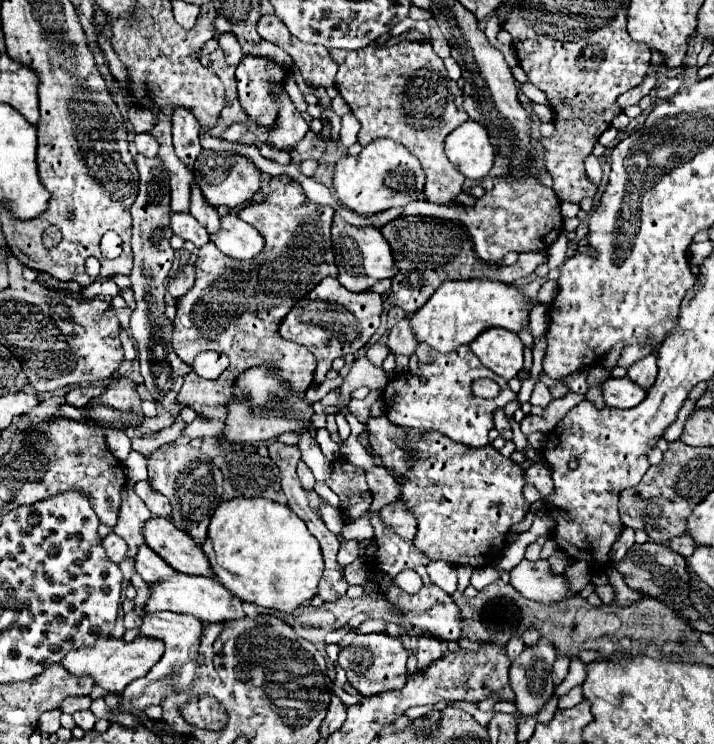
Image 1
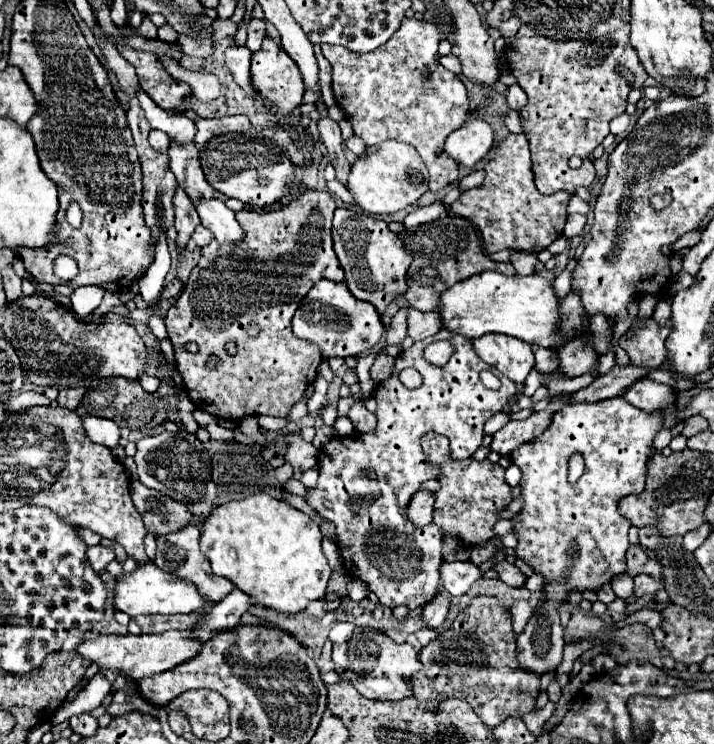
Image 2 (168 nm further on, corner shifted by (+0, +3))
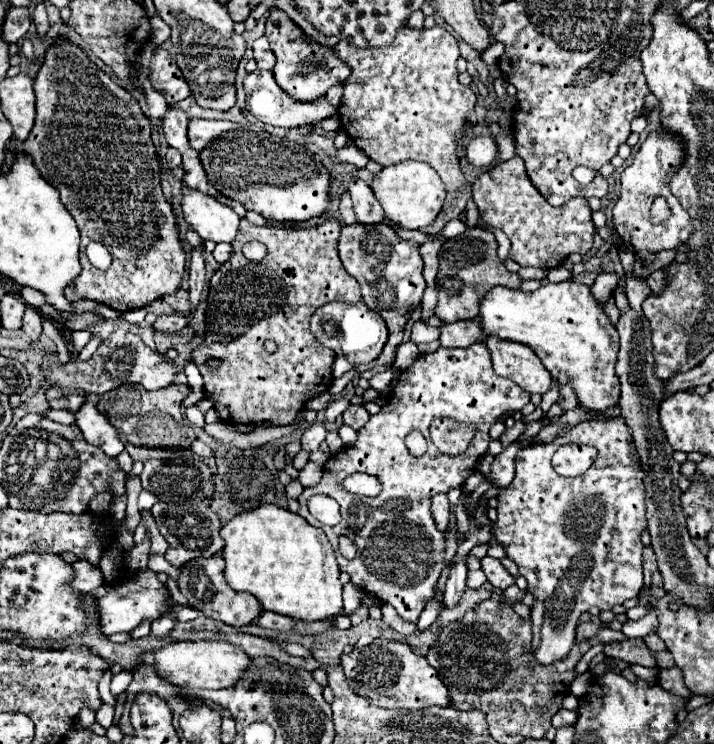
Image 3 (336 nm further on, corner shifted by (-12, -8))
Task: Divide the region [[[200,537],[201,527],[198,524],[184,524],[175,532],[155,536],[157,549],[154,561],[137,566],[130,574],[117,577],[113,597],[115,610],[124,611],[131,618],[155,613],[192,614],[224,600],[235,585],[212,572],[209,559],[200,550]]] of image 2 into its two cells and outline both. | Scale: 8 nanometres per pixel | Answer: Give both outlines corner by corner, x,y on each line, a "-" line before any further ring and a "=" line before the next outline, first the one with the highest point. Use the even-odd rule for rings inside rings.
184,524
183,528
177,529
175,532
155,536
157,549
153,563
160,569
172,573
176,577
181,577
181,580
193,582
205,600
216,604
218,601
224,600
224,597
233,591
235,585
212,572
209,559
200,550
200,537
201,527
198,524
=
153,562
137,566
130,574
124,573
117,579
113,607
117,611
124,611
131,618
136,615
153,615
155,613
192,614
211,606
211,602
201,596
199,589
193,582
181,580
181,577
176,577
176,575
160,569

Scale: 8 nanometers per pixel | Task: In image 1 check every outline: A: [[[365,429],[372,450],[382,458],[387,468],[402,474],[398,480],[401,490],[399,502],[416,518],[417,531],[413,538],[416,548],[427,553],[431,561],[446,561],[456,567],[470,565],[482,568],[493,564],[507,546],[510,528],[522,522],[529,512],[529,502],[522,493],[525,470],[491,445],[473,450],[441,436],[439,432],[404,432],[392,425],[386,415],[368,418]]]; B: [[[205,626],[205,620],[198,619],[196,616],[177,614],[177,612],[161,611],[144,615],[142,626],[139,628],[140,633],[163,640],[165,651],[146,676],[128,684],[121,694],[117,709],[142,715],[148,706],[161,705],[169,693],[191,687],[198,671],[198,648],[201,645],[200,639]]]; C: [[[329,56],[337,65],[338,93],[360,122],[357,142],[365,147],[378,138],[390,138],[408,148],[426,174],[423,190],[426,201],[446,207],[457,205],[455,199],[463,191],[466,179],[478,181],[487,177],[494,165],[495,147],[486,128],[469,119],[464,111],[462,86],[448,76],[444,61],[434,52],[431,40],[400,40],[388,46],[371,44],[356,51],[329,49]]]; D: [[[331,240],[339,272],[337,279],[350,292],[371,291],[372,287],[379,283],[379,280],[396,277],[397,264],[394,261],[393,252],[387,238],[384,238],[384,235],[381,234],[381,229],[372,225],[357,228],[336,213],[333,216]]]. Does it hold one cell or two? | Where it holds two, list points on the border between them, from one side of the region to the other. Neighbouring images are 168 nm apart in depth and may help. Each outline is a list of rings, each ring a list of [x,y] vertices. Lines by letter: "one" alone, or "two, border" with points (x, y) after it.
A: one
B: one
C: two, border (469, 119), (460, 123), (443, 140), (443, 150), (447, 159), (465, 179)
D: one

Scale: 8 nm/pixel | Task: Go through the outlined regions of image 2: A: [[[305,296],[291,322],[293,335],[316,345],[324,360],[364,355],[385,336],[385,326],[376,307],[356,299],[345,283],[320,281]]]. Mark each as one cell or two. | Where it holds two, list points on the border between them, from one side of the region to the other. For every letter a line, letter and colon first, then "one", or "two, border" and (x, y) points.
A: one

